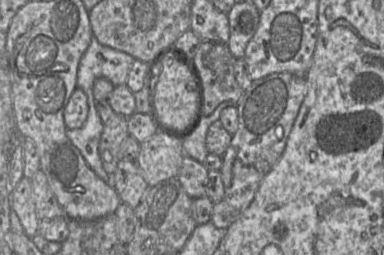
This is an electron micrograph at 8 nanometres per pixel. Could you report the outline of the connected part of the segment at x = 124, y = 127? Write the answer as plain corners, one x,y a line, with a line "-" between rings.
122,115
104,125
99,143
99,155
104,170
113,175
120,161
120,150
129,136
127,118

